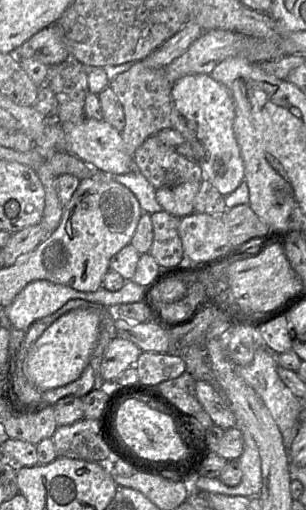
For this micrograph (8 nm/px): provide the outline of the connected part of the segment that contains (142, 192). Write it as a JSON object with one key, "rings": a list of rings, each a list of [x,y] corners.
{"rings":[[[135,168],[127,174],[112,175],[112,180],[124,185],[135,195],[143,212],[153,214],[163,211],[156,200],[156,189]]]}

